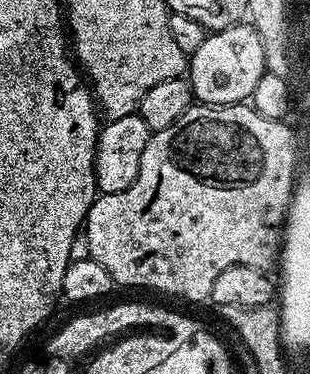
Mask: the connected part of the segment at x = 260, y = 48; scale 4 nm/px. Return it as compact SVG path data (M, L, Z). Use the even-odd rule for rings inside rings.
M250 22L210 32L196 51L188 56L190 89L194 91L195 101L200 104L240 104L249 101L265 72L264 42Z

